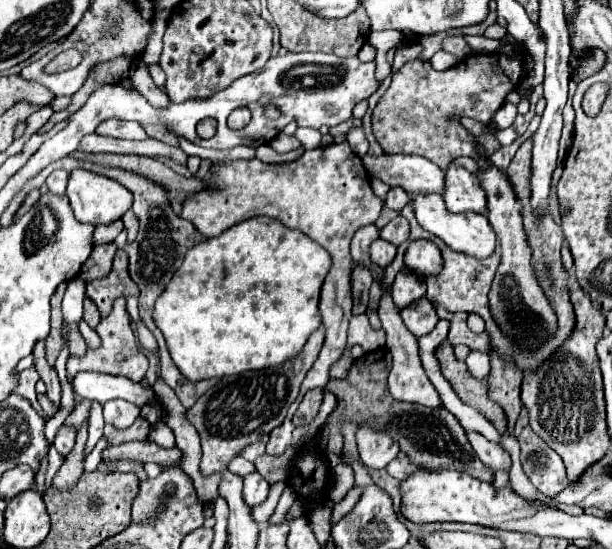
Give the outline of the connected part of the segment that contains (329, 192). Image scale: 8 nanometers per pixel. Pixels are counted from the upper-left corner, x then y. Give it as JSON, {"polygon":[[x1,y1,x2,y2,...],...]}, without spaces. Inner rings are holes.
{"polygon":[[330,143,312,151,306,151,300,159,292,163,280,163,280,165,266,165,260,159,252,161,232,161,226,165,216,165,210,171,210,183,216,187,216,191,202,191,186,199,182,205,182,219,188,219,194,223,194,227,204,237,216,237,228,227,246,221,250,217,266,215,280,223,284,223,288,229,298,229,304,235,308,235,312,241,320,243,332,257,330,275,326,275,320,295,320,315,322,323,326,327,326,341,324,347,308,371,298,399,288,409,288,415,280,427,276,427,270,433,270,441,266,445,266,453,270,455,282,455,292,443,298,443,304,433,308,433,306,441,314,437,326,417,336,407,336,395,326,389,330,377,328,369,334,361,340,359,344,347,346,347,346,331,348,321,352,317,352,285,350,285,350,273,352,273,352,257,350,257,350,239,354,233,364,227,372,225,384,201,374,195,370,187,368,173,362,167,362,159,352,153,348,143],[310,389,322,389,324,399,320,405,318,415,308,425,294,425,292,417,298,409,298,403,302,401,304,393]]}

